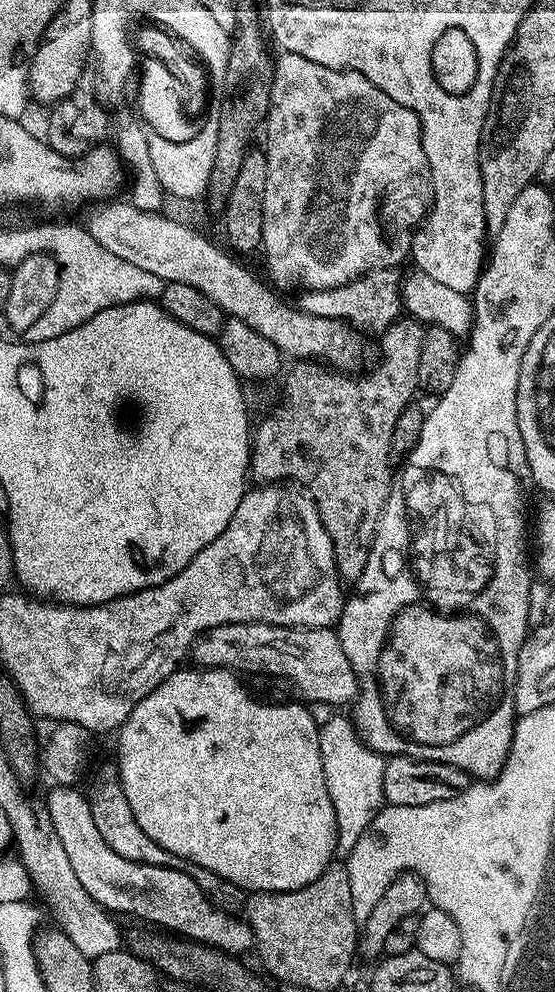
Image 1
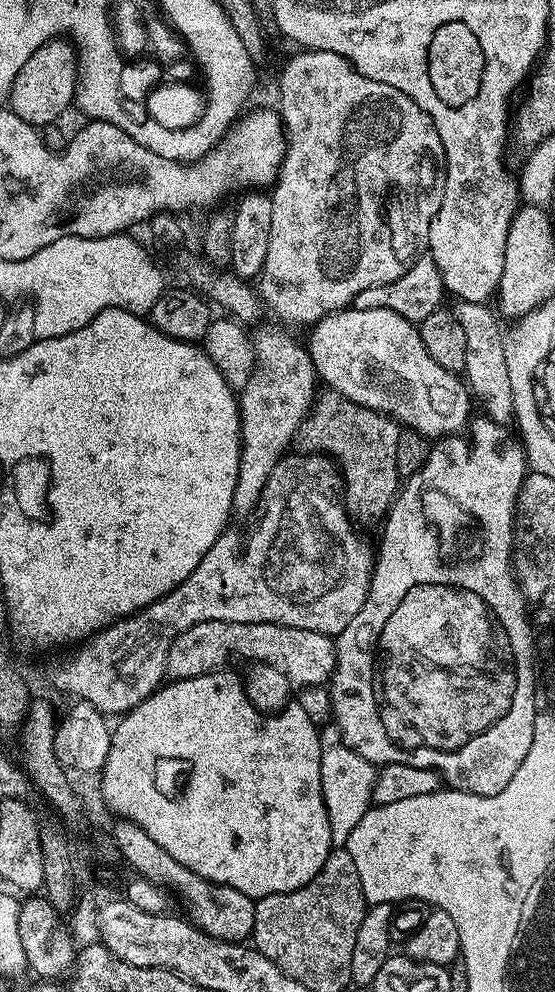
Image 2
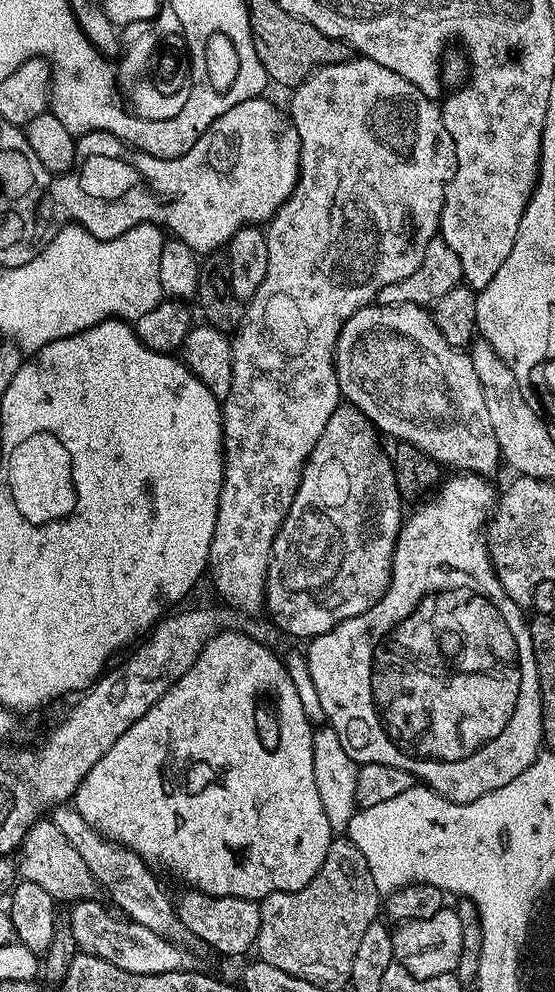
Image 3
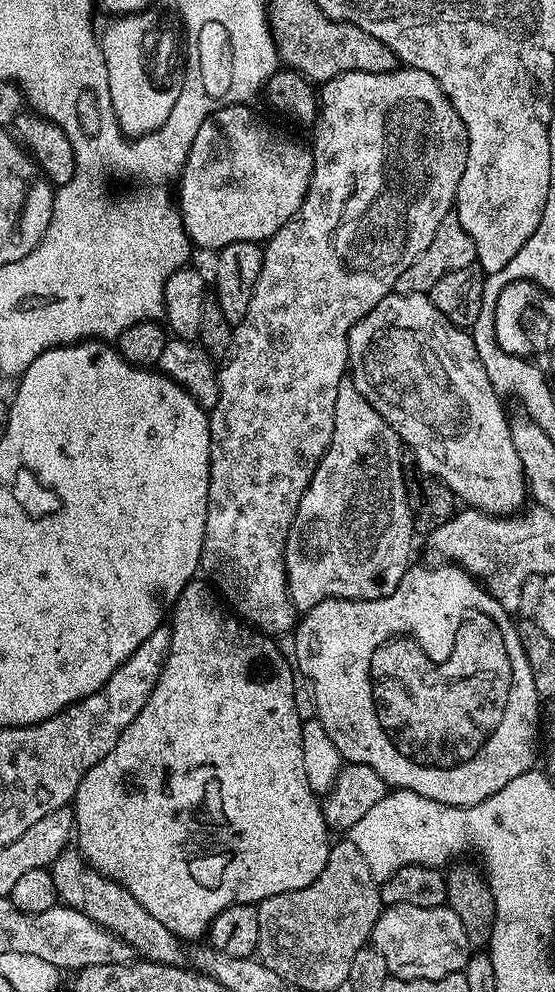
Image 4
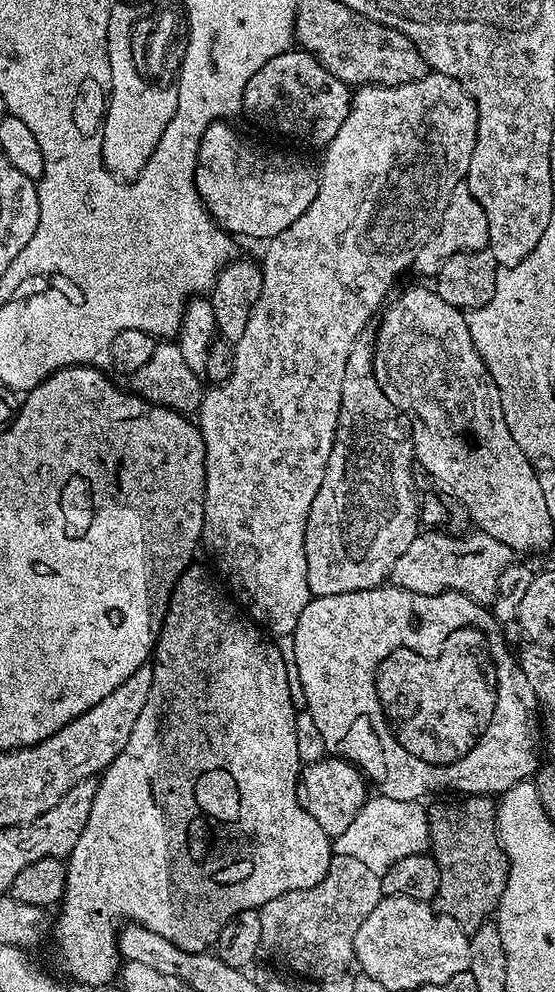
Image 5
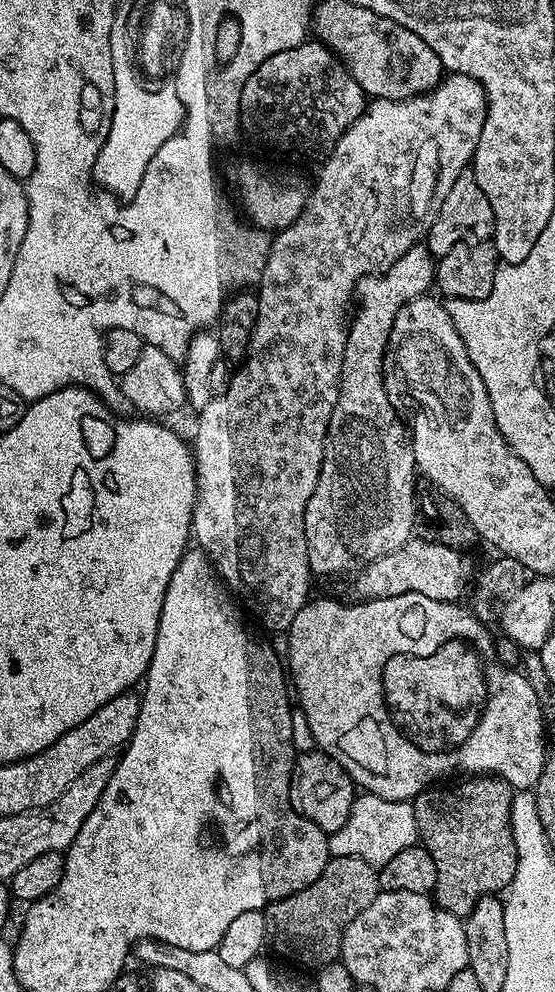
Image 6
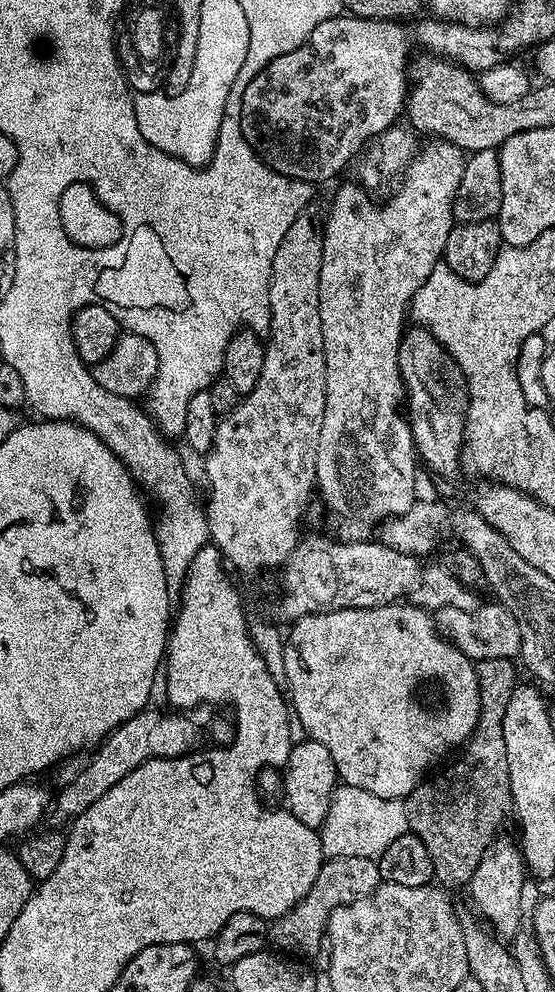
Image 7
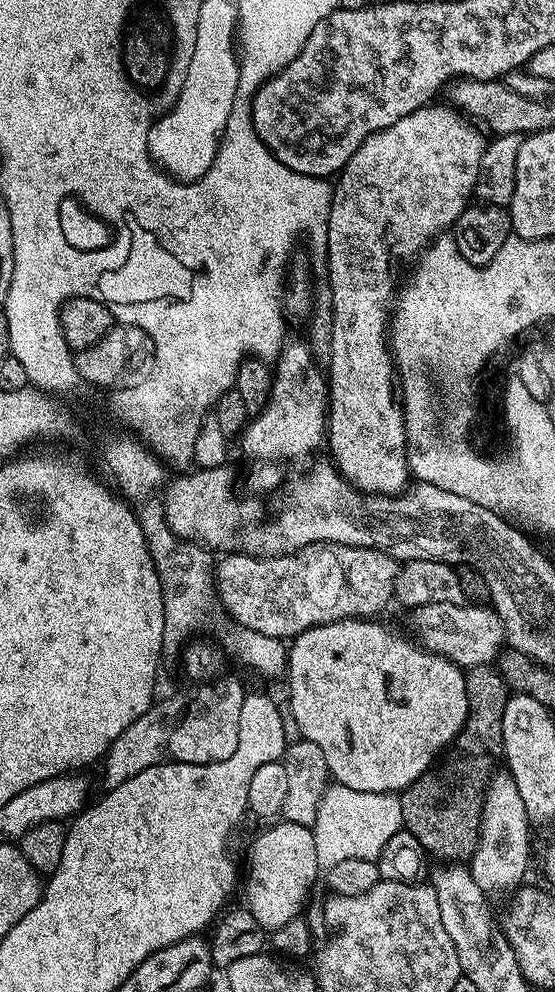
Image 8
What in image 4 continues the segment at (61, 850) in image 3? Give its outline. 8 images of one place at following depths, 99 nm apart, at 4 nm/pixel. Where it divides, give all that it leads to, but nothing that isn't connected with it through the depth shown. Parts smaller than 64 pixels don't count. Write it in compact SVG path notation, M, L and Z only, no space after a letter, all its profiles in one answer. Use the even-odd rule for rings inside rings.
M69 846L58 854L50 865L50 871L54 878L56 895L67 907L85 912L90 918L94 918L94 922L118 934L118 938L125 940L137 957L153 964L165 964L175 968L185 963L186 950L180 937L166 930L166 926L162 926L158 918L151 916L138 902L138 898L134 898L134 894L130 894L121 884L90 868L87 860L75 847Z

